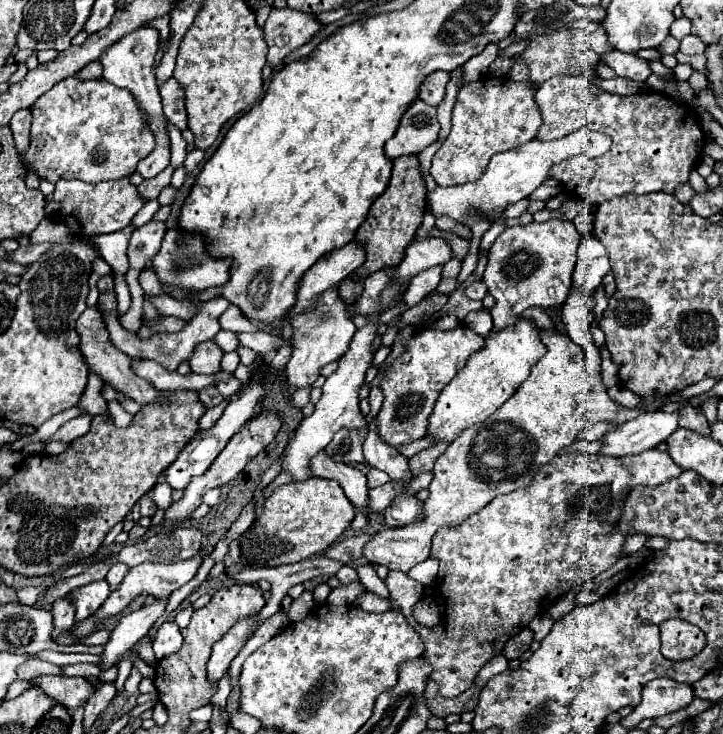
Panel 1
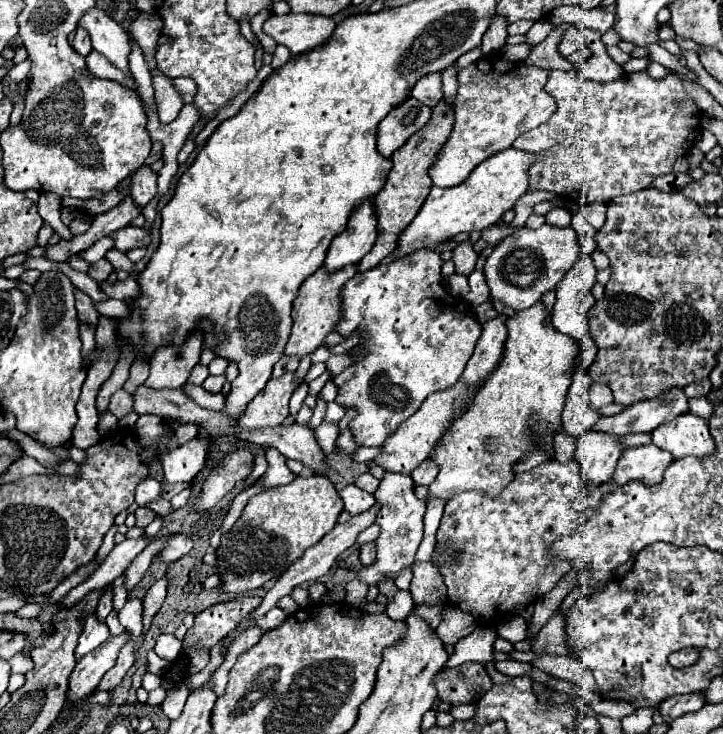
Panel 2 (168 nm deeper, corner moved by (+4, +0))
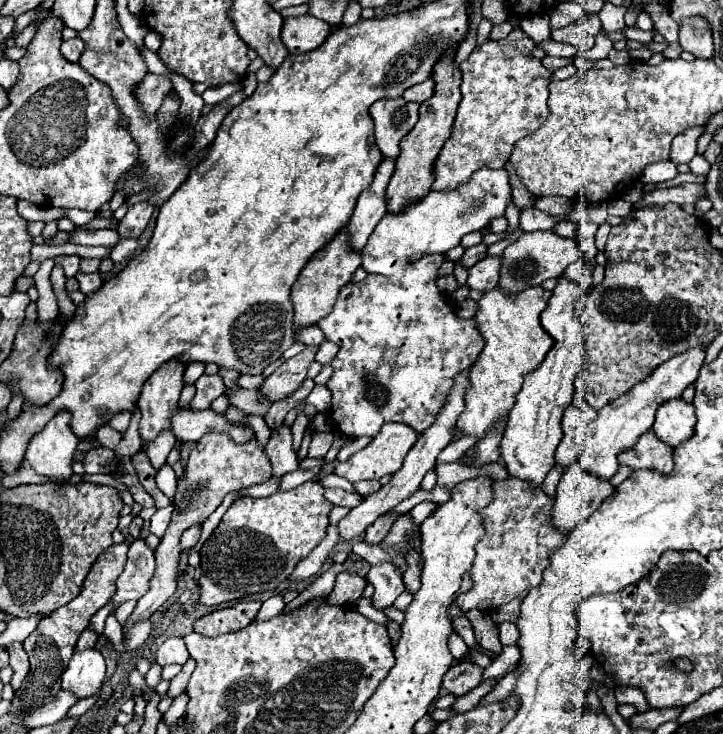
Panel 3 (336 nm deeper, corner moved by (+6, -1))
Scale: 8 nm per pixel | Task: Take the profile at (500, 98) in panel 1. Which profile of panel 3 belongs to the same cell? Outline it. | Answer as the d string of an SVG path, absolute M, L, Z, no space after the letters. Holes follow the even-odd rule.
M514 27L506 39L478 45L460 65L462 101L458 105L452 135L436 157L432 189L456 189L482 167L502 169L510 159L514 143L544 123L548 117L546 99L552 71L540 61L534 61L534 47L534 41L520 27Z

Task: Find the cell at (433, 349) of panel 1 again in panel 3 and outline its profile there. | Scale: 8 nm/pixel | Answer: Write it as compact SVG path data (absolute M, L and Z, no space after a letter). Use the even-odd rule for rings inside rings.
M424 255L418 261L410 261L400 277L366 275L360 283L348 283L340 289L334 309L318 321L326 339L340 347L332 359L334 373L326 387L332 393L332 425L342 435L376 437L382 423L388 421L410 425L416 433L426 431L446 403L454 377L476 361L476 353L480 353L484 343L480 343L476 323L456 317L454 307L438 289L436 279L442 263L442 255Z

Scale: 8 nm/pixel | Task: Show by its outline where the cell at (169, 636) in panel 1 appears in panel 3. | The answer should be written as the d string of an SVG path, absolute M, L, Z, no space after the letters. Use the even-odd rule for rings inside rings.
M172 637L172 639L166 639L160 649L156 651L156 663L158 665L170 665L170 663L178 663L178 665L184 665L186 661L190 659L190 653L186 649L186 643L182 637Z

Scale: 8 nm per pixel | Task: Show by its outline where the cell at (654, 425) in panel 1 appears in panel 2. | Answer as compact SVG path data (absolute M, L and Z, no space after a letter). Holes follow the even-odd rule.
M588 432L578 440L576 460L580 462L582 478L590 484L604 484L612 478L618 458L624 452L620 444L624 436L614 436L606 432Z

